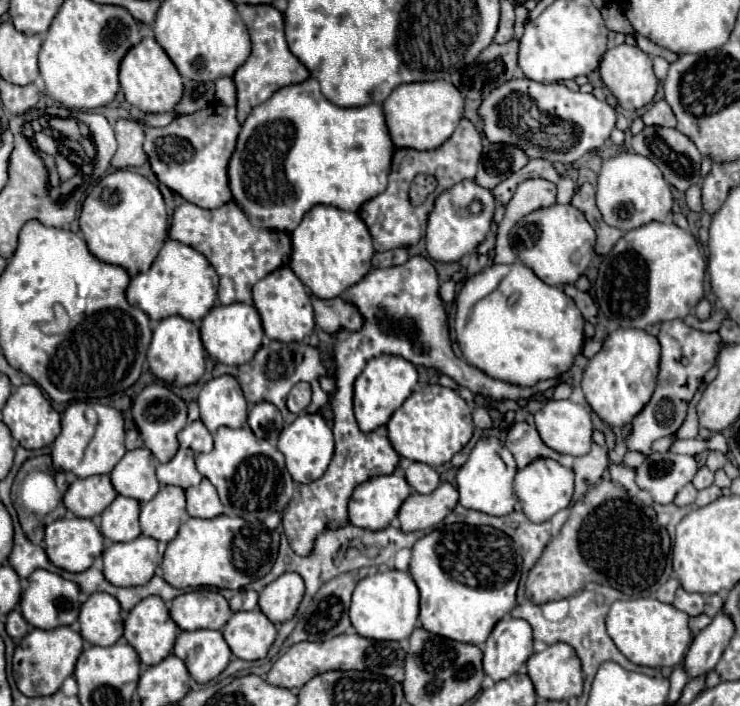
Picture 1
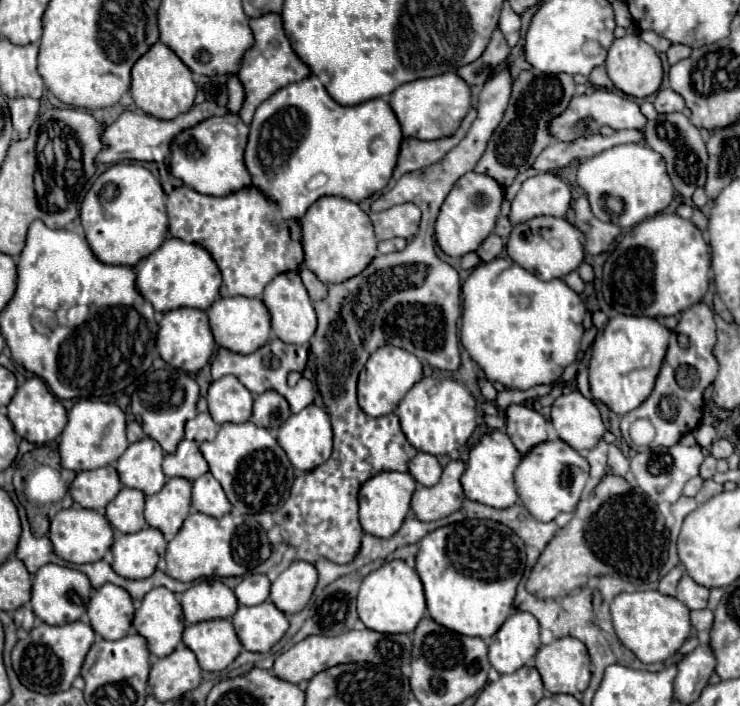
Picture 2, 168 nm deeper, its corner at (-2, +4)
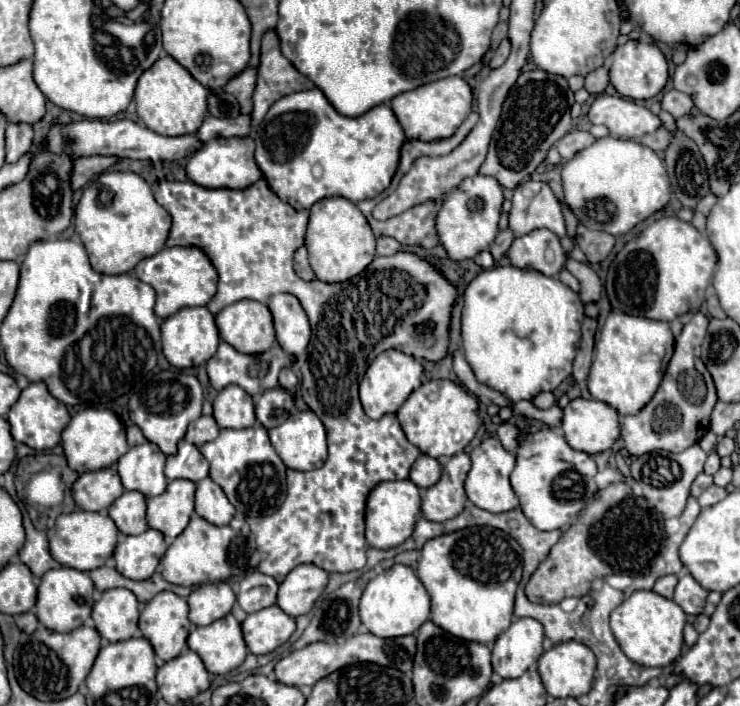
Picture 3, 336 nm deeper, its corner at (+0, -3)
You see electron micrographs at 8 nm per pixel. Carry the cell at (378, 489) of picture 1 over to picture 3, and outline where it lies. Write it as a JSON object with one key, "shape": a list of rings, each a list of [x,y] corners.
{"shape":[[[398,480],[378,484],[370,492],[366,502],[366,542],[372,548],[380,550],[400,546],[406,538],[410,538],[418,512],[420,512],[420,488],[414,482]]]}

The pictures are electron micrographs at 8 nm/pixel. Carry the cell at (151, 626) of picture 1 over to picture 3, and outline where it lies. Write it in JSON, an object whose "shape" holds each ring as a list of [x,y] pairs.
{"shape":[[[160,592],[142,608],[138,626],[156,656],[164,662],[172,660],[184,650],[192,628],[188,622],[188,604],[174,592]]]}

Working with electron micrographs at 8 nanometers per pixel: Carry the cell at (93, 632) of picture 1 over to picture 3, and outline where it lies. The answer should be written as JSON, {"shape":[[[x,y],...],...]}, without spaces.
{"shape":[[[112,588],[92,608],[92,620],[108,642],[128,640],[138,632],[138,600],[126,588]]]}

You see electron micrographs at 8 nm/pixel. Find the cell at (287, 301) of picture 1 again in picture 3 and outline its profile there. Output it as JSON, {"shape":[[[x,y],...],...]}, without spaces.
{"shape":[[[274,294],[268,302],[274,316],[276,340],[292,356],[300,356],[310,342],[310,324],[300,300],[292,294]]]}

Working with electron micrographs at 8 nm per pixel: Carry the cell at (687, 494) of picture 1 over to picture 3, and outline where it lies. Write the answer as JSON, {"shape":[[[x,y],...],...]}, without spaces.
{"shape":[[[704,472],[698,474],[696,480],[692,482],[692,496],[698,498],[698,496],[700,496],[700,494],[710,486],[710,484],[712,484],[712,476],[708,476],[708,474],[704,474]]]}

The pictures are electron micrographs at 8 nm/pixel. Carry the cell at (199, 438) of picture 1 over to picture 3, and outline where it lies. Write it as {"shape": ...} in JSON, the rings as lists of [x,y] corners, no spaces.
{"shape":[[[200,416],[198,420],[194,420],[186,432],[186,440],[190,440],[190,444],[194,446],[202,446],[210,440],[214,440],[218,436],[220,428],[216,424],[216,420],[212,416]]]}

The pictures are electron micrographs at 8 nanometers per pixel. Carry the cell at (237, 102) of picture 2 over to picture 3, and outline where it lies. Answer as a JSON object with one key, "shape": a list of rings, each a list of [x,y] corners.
{"shape":[[[246,68],[244,72],[240,72],[238,76],[234,76],[226,86],[212,90],[212,93],[230,92],[232,96],[236,96],[236,100],[240,104],[240,114],[250,114],[254,84],[256,84],[256,70]]]}

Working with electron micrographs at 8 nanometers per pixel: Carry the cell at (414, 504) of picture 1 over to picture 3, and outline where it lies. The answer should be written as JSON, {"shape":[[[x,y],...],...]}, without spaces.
{"shape":[[[460,452],[444,466],[438,484],[430,486],[422,496],[422,514],[432,522],[446,522],[458,516],[466,504],[464,480],[470,470],[468,454]]]}

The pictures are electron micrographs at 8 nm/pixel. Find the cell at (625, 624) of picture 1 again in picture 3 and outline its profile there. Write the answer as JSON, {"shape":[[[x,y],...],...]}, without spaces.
{"shape":[[[644,590],[634,592],[610,614],[610,628],[622,652],[632,662],[642,664],[646,668],[654,668],[654,666],[664,668],[680,656],[684,646],[684,636],[682,636],[684,624],[686,624],[686,614],[674,600]]]}

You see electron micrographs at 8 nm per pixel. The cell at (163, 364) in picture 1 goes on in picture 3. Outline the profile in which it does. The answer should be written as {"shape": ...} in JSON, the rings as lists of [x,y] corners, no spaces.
{"shape":[[[182,308],[180,312],[162,322],[162,352],[166,360],[178,370],[194,368],[208,362],[214,356],[218,344],[220,344],[218,328],[208,308]]]}

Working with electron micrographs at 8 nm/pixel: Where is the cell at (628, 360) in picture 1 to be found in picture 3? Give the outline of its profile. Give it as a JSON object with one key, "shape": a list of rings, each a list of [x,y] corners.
{"shape":[[[610,314],[595,342],[588,377],[588,390],[592,398],[610,404],[620,416],[638,414],[660,386],[664,374],[662,360],[672,342],[674,338],[668,322],[628,314]]]}

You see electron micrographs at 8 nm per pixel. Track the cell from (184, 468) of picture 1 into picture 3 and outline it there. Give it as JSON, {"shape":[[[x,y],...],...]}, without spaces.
{"shape":[[[180,440],[178,442],[178,452],[166,458],[164,474],[166,474],[168,480],[186,478],[186,480],[198,482],[198,480],[208,476],[208,462],[194,444],[190,444],[186,440]]]}

